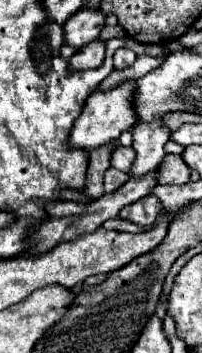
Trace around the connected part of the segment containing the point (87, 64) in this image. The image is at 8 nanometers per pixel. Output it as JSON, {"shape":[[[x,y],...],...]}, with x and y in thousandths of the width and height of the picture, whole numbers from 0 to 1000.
{"shape":[[[475,110],[475,116],[416,127],[406,139],[386,139],[386,150],[347,161],[347,190],[366,201],[396,201],[396,195],[475,195],[475,190],[505,184],[515,156],[525,156],[525,116]]]}

